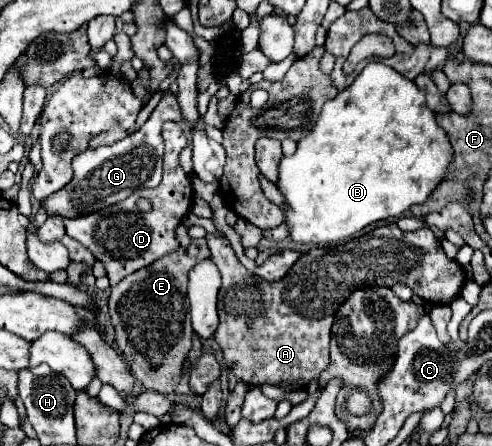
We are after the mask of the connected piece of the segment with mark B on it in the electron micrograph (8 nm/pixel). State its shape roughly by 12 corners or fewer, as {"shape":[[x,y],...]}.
{"shape":[[369,62],[279,164],[291,240],[345,242],[453,162],[425,94]]}

